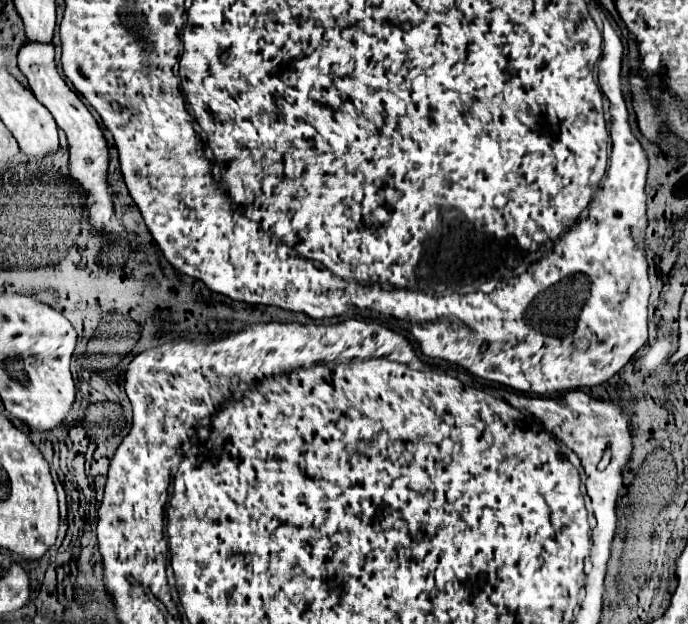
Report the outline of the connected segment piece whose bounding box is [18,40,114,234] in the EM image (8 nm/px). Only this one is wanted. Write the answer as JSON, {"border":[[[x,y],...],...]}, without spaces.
{"border":[[[24,40],[24,44],[18,50],[18,68],[26,76],[30,90],[38,98],[40,104],[44,104],[58,128],[62,128],[70,142],[70,176],[86,190],[88,206],[90,206],[90,226],[94,232],[112,232],[112,198],[108,194],[106,184],[106,170],[108,170],[108,146],[102,136],[102,130],[90,110],[82,104],[82,100],[76,96],[76,92],[64,82],[64,78],[58,74],[54,64],[54,46],[52,44],[36,44],[34,40]]]}

